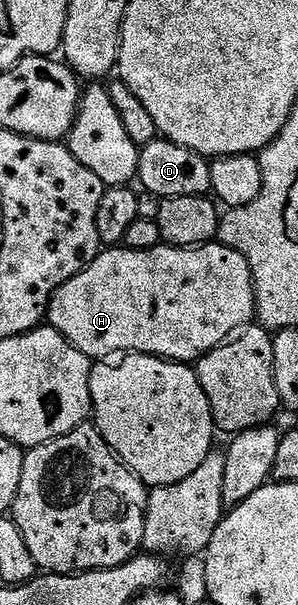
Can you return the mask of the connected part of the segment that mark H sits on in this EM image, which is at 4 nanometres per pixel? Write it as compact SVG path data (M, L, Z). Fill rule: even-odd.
M214 240L203 246L166 246L162 244L150 250L102 249L91 265L83 268L83 272L79 272L71 280L67 280L67 284L63 284L53 293L53 299L49 301L47 322L54 330L58 330L71 345L79 348L79 352L83 352L91 360L109 360L112 359L112 354L121 356L126 352L132 352L151 354L154 358L167 358L170 362L193 364L209 350L214 350L221 343L230 341L234 335L244 330L254 321L256 312L255 288L247 260L239 252L235 252L235 248L224 246L220 240Z

